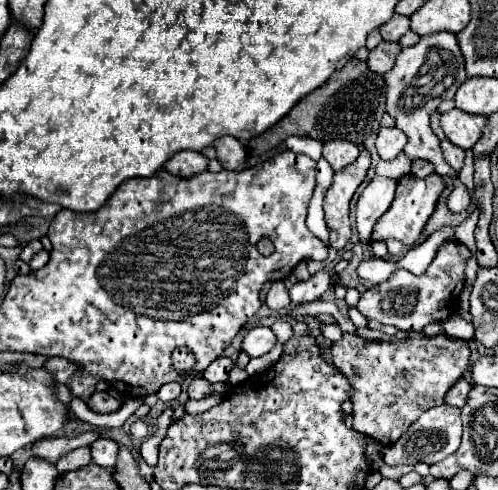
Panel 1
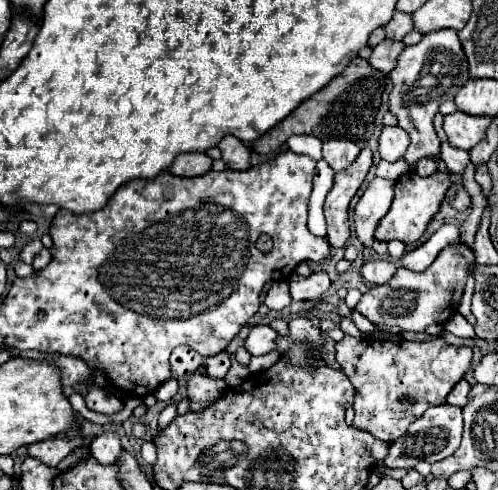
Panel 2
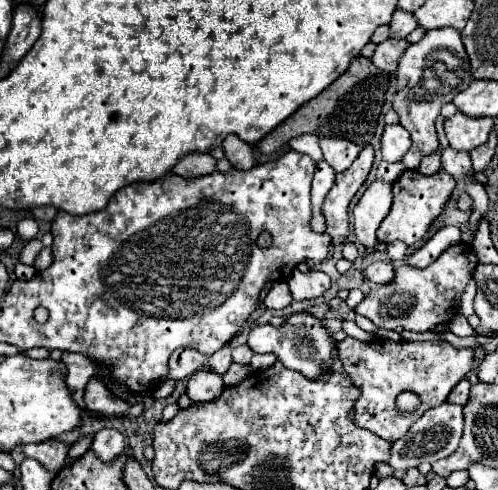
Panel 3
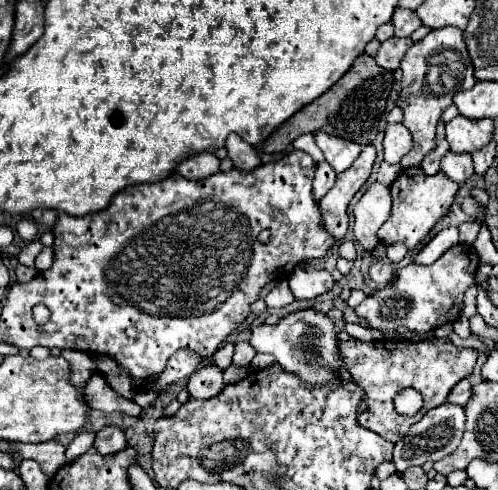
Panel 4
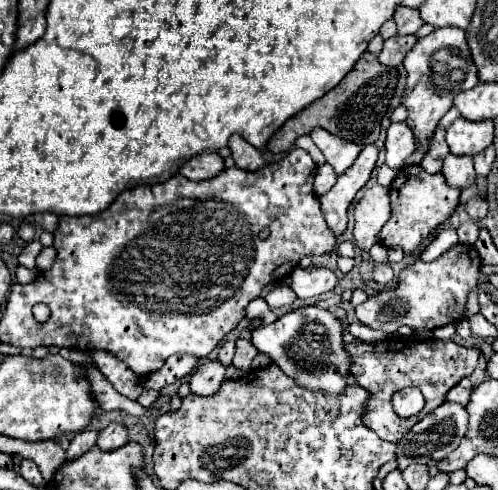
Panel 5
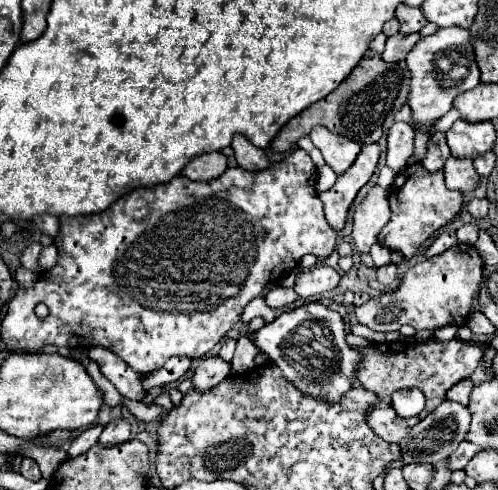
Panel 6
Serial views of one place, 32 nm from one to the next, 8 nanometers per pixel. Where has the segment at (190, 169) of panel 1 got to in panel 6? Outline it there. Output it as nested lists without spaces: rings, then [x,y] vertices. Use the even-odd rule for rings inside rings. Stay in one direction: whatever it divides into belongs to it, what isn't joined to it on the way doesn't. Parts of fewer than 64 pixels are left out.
[[[208,152],[208,154],[200,154],[196,156],[184,170],[182,174],[188,176],[190,180],[214,180],[218,176],[222,176],[228,168],[228,160],[222,152]]]

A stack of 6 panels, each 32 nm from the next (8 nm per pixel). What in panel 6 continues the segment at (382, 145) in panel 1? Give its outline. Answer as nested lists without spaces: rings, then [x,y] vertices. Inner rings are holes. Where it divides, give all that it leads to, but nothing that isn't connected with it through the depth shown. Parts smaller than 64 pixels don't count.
[[[396,122],[388,132],[386,164],[390,170],[400,172],[406,168],[406,160],[414,152],[414,128],[406,122]]]

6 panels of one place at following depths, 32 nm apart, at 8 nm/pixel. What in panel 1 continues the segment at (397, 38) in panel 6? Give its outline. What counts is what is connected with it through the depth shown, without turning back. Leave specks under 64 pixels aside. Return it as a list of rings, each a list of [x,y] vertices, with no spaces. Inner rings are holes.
[[[384,40],[384,42],[380,42],[380,44],[370,52],[366,64],[368,64],[368,68],[370,68],[372,72],[384,74],[384,72],[388,72],[388,70],[394,66],[394,60],[396,60],[396,56],[398,56],[400,50],[402,50],[402,46],[400,46],[398,42],[386,42],[386,40]]]

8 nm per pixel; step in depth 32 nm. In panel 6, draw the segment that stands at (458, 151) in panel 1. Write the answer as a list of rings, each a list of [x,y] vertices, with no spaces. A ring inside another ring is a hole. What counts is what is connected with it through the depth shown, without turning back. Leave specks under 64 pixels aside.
[[[450,158],[444,164],[444,176],[446,176],[446,186],[450,190],[458,190],[458,192],[470,192],[476,190],[480,184],[480,176],[472,166],[472,160],[456,160]]]

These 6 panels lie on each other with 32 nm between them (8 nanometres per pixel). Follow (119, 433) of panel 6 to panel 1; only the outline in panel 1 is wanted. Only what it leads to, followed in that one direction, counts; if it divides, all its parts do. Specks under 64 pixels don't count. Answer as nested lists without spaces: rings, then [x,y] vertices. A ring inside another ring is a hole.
[[[100,436],[96,442],[92,442],[90,450],[92,450],[92,460],[96,464],[102,464],[104,468],[110,468],[110,466],[116,464],[116,458],[118,458],[118,442],[114,438]]]

